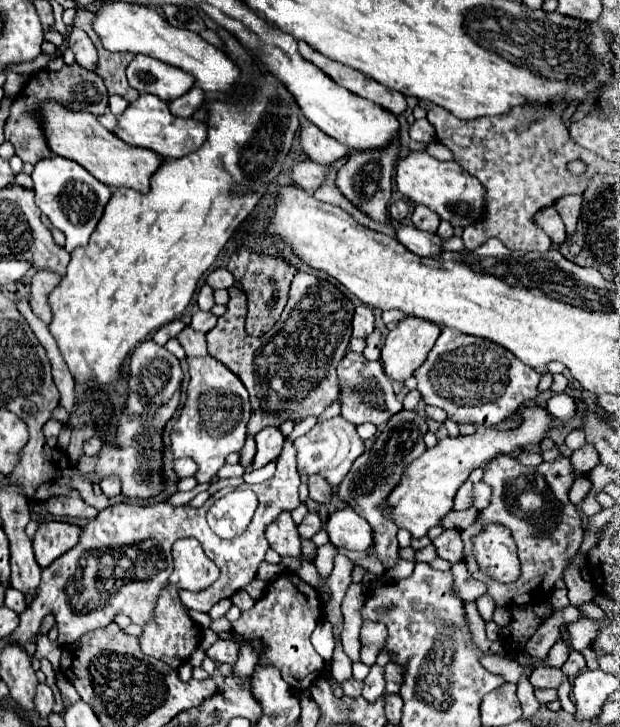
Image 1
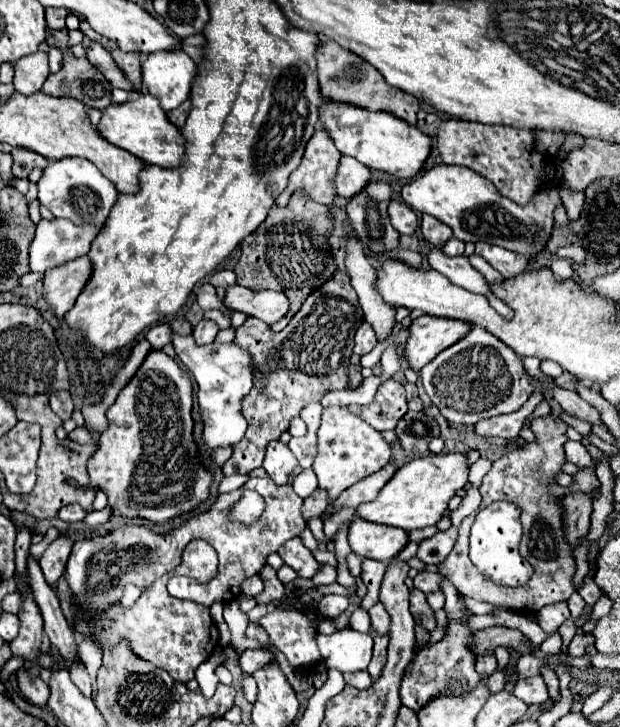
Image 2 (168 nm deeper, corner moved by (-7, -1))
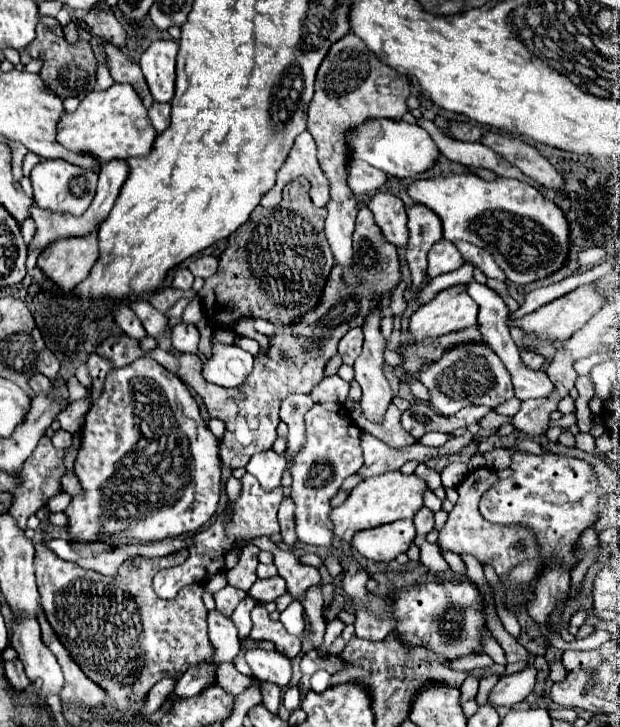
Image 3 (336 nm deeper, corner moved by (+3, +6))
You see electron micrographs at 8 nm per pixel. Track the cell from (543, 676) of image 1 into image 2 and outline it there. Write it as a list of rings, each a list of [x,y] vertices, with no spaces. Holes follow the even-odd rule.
[[[540,675],[528,677],[528,679],[518,679],[514,691],[514,697],[522,699],[526,705],[540,705],[548,701],[548,687]]]

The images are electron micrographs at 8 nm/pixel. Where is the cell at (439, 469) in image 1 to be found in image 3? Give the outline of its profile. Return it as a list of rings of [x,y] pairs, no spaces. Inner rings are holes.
[[[400,470],[366,478],[350,492],[350,496],[346,498],[342,506],[330,512],[330,518],[334,522],[334,534],[350,542],[354,532],[362,528],[374,528],[374,526],[382,526],[388,522],[396,522],[396,520],[414,518],[414,514],[424,506],[426,488],[428,484],[422,478],[418,478],[416,474],[402,474]]]

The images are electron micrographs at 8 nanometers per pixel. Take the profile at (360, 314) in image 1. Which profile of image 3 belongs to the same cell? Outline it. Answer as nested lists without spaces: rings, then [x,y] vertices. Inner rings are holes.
[[[360,326],[358,328],[350,328],[342,336],[342,340],[338,344],[338,354],[342,356],[344,364],[354,364],[354,360],[360,354],[360,350],[362,350],[362,328]]]

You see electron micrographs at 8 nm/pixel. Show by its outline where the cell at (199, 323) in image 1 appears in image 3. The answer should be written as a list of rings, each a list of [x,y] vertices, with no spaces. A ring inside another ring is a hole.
[[[178,322],[172,328],[172,346],[178,352],[198,352],[198,340],[200,340],[200,332],[194,324],[188,322]]]

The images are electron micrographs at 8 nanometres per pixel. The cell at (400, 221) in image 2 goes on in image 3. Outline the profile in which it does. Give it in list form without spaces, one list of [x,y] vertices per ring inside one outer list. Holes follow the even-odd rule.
[[[378,192],[372,196],[368,208],[374,214],[376,224],[394,246],[404,246],[408,242],[406,226],[406,208],[404,202],[388,192]]]

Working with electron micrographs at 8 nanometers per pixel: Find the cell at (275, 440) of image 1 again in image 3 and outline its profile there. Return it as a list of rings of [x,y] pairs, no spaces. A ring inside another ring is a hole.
[[[266,450],[260,454],[254,454],[250,458],[250,462],[246,464],[246,470],[256,476],[256,480],[260,482],[262,488],[272,490],[276,486],[280,486],[280,478],[286,466],[286,456],[284,454],[276,454],[274,450]]]

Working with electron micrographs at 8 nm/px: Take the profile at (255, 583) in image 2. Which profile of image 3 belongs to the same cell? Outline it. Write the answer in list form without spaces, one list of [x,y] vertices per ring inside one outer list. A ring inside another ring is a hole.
[[[226,585],[220,592],[214,594],[214,600],[216,600],[216,610],[222,612],[226,618],[232,616],[234,608],[246,598],[246,592],[240,590],[240,588],[234,588],[234,586]]]

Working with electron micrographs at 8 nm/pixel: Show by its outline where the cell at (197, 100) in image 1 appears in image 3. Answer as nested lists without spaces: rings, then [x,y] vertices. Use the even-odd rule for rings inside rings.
[[[152,102],[152,106],[148,108],[148,118],[158,132],[164,132],[170,124],[170,104],[168,102],[166,104]]]

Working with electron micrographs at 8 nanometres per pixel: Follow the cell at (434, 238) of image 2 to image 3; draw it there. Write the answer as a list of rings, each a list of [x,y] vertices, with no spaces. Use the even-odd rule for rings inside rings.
[[[414,204],[408,210],[408,230],[410,230],[410,240],[408,240],[408,266],[412,270],[412,286],[404,292],[404,299],[409,302],[412,295],[417,291],[422,278],[426,274],[426,256],[428,250],[432,248],[434,242],[438,242],[442,238],[442,224],[438,220],[438,216],[422,206],[422,204]]]

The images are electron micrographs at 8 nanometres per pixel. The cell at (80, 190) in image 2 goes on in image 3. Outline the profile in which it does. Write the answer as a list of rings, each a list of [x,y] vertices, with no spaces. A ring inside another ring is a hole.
[[[48,158],[48,160],[38,162],[32,168],[30,180],[32,180],[32,188],[34,188],[36,206],[48,208],[48,210],[54,210],[54,212],[70,212],[74,216],[80,216],[90,206],[90,202],[94,198],[98,174],[92,172],[92,170],[78,168],[78,166],[74,166],[66,160]]]

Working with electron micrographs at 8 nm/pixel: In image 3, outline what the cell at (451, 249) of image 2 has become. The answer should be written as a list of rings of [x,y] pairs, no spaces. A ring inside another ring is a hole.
[[[438,240],[432,250],[428,252],[428,274],[430,278],[444,274],[444,272],[452,272],[458,270],[462,266],[462,256],[458,252],[458,248],[454,246],[454,242],[450,240]]]

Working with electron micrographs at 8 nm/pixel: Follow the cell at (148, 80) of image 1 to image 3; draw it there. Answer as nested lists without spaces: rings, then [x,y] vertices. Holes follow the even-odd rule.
[[[156,40],[144,50],[140,58],[146,84],[156,102],[170,102],[174,98],[176,54],[178,54],[176,40]]]

